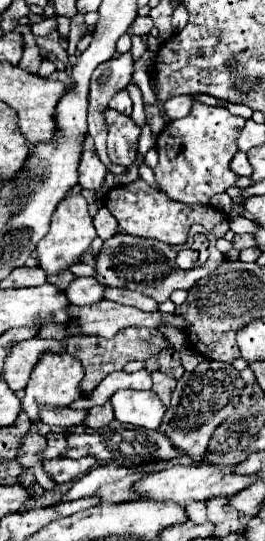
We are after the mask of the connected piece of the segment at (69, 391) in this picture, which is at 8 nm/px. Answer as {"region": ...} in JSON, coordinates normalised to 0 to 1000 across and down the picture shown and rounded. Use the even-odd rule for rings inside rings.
{"region":[[[166,656],[143,667],[143,678],[128,682],[128,693],[113,697],[106,715],[91,719],[98,730],[83,738],[83,756],[98,760],[98,767],[113,771],[121,786],[143,793],[151,804],[181,804],[189,800],[189,789],[151,774],[151,752],[166,752],[166,749],[249,752],[249,749],[279,745],[287,738],[302,738],[309,734],[309,723],[302,723],[309,697],[317,697],[309,675],[294,671],[294,664],[279,664],[264,656]]]}

